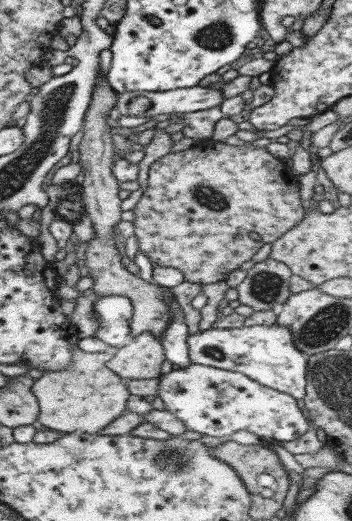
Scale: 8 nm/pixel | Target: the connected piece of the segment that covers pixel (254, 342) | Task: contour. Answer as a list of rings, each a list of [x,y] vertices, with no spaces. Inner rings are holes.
[[[277,323],[273,325],[243,326],[233,329],[211,328],[188,335],[191,363],[217,367],[247,375],[256,383],[303,399],[307,388],[308,355],[299,351],[291,330]]]

